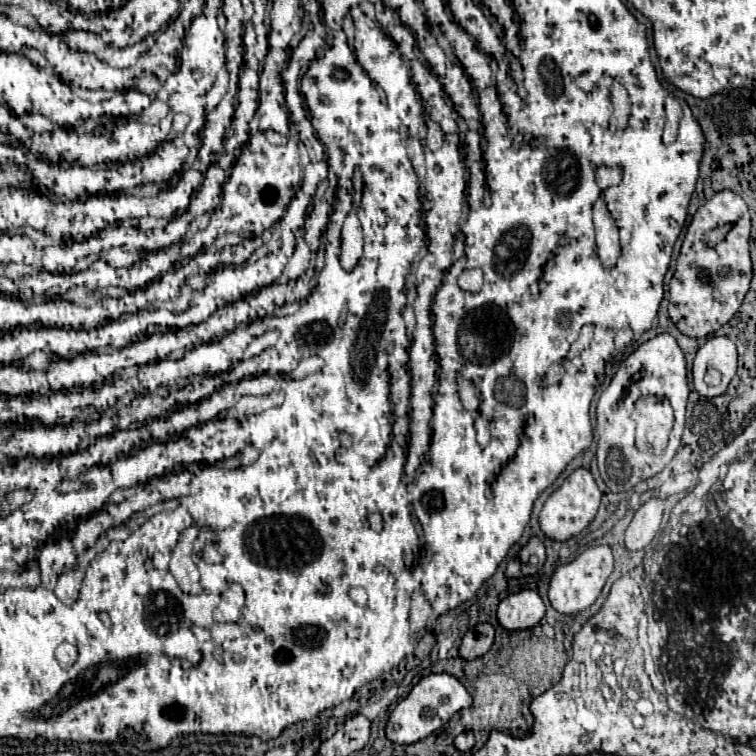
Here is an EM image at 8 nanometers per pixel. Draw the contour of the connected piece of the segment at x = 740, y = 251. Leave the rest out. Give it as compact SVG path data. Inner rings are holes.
M733 191L715 193L695 213L677 257L675 275L669 283L669 317L687 337L707 337L721 329L741 307L751 283L749 231L751 218L745 201ZM711 229L727 229L723 241L715 247L705 245L705 233Z

